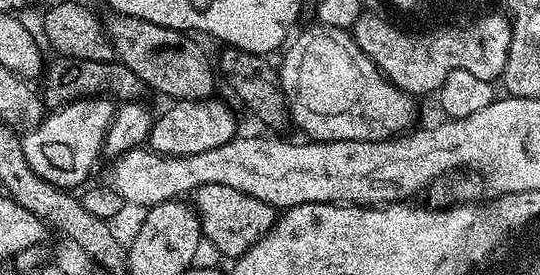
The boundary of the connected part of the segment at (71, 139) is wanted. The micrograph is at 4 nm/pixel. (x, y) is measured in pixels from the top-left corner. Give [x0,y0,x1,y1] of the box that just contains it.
[21,96,114,189]

